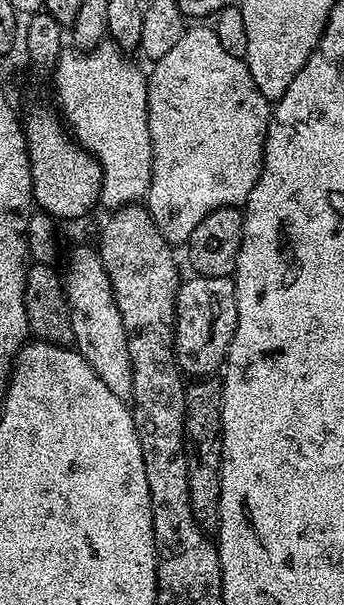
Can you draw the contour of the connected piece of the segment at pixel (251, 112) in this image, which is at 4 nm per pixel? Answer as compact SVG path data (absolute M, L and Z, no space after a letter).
M187 26L172 49L152 63L148 71L148 133L152 137L152 177L144 206L171 245L190 242L192 229L221 207L241 208L262 172L266 130L270 128L271 100L256 89L246 60L232 57L220 45L213 26Z

